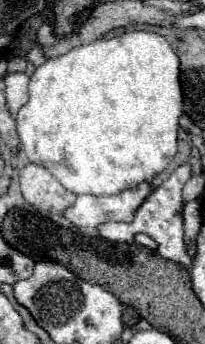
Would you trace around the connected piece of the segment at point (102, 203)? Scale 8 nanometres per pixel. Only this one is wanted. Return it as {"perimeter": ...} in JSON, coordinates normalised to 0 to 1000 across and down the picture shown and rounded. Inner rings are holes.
{"perimeter":[[[683,535],[654,552],[605,552],[566,570],[371,570],[371,587],[332,599],[302,628],[380,663],[468,663],[488,645],[585,640],[634,645],[663,605],[741,558],[732,535]]]}

